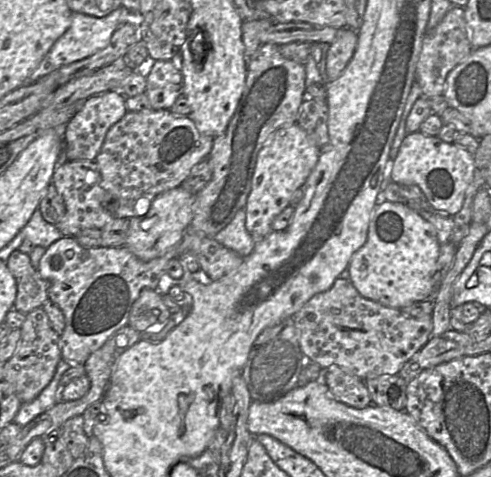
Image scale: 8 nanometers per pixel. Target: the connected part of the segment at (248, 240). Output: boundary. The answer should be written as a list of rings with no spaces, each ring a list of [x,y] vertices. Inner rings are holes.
[[[241,209],[225,228],[213,236],[217,242],[243,258],[249,256],[255,248],[255,241],[247,231],[245,221],[246,212]]]

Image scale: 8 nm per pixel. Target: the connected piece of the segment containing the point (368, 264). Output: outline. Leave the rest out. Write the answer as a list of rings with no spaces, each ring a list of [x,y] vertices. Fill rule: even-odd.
[[[381,190],[371,214],[367,240],[347,266],[350,281],[362,297],[386,307],[400,309],[412,302],[434,302],[439,246],[431,223],[406,205],[387,201]]]

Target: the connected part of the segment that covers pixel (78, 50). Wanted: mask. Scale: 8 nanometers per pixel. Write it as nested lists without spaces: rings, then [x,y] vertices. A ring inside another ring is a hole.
[[[120,6],[109,15],[97,18],[91,15],[72,11],[72,22],[68,30],[53,44],[49,52],[42,59],[35,70],[30,74],[26,85],[37,82],[40,78],[52,73],[62,66],[83,60],[106,48],[114,31],[127,21],[136,21],[137,14],[131,13],[123,6]]]

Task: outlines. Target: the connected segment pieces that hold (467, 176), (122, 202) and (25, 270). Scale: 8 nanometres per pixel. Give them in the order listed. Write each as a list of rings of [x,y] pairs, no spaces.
[[[420,132],[407,134],[391,168],[391,180],[400,185],[416,185],[425,194],[430,205],[440,213],[453,217],[461,209],[467,189],[474,179],[474,156],[455,143],[446,143],[438,136],[427,136]]]
[[[148,109],[142,112],[131,112],[127,111],[127,113],[115,123],[113,126],[110,127],[108,130],[103,145],[99,154],[95,158],[95,162],[98,166],[99,172],[102,176],[102,187],[106,190],[112,197],[112,202],[107,204],[108,211],[117,218],[131,218],[139,215],[143,215],[148,210],[152,200],[158,196],[159,194],[168,191],[173,188],[180,187],[182,182],[189,176],[191,170],[195,165],[200,163],[202,160],[207,159],[209,156],[212,147],[214,144],[214,138],[201,133],[196,125],[194,124],[193,120],[190,117],[177,117],[173,115],[169,110],[154,110]]]
[[[15,250],[11,253],[6,265],[17,283],[17,294],[13,308],[28,314],[42,307],[48,299],[47,282],[31,265],[29,254]]]

